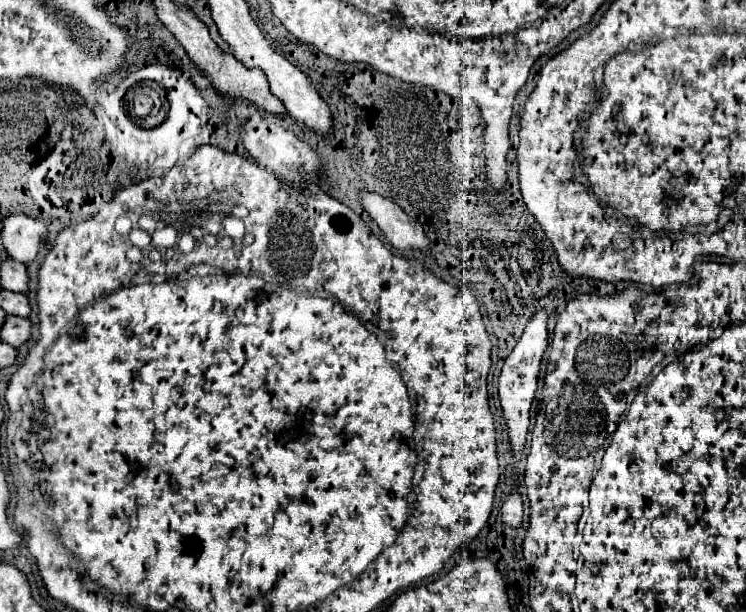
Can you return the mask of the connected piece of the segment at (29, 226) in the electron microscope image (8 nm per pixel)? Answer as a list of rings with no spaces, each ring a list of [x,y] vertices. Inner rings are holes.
[[[15,214],[3,220],[1,242],[7,254],[17,262],[31,264],[45,238],[47,228],[41,220],[33,220],[25,214]]]

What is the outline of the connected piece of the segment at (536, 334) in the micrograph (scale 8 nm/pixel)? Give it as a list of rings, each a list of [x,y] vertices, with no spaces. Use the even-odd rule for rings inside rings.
[[[541,310],[527,324],[517,346],[507,356],[501,376],[499,376],[499,398],[501,398],[505,418],[507,418],[511,452],[515,458],[519,458],[523,454],[523,444],[525,444],[525,436],[529,430],[529,408],[531,408],[531,402],[533,402],[537,386],[539,386],[539,372],[541,372],[541,362],[543,362],[545,350],[547,350],[547,314]]]

